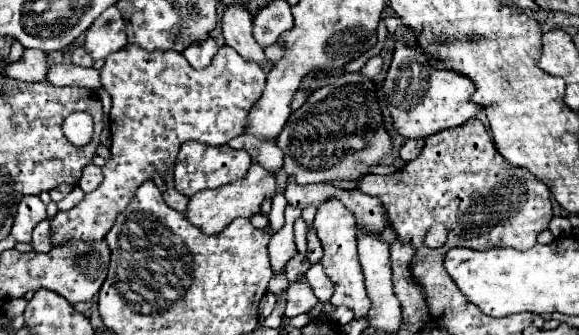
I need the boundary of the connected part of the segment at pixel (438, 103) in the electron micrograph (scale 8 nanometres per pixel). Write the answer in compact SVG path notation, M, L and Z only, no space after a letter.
M397 42L395 46L393 62L383 80L383 92L395 130L403 138L411 140L427 138L431 134L463 126L469 118L475 118L477 112L481 112L481 106L469 100L471 94L475 92L475 86L469 78L457 72L433 68L423 52L403 42Z

